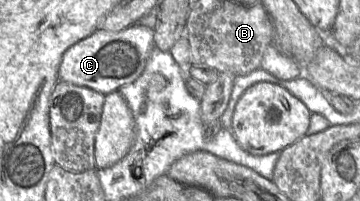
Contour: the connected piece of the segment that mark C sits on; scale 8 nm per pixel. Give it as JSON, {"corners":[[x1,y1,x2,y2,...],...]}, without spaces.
{"corners":[[138,23,119,32,97,29,64,52,59,80,107,95,134,82,142,74,153,47,154,30]]}

